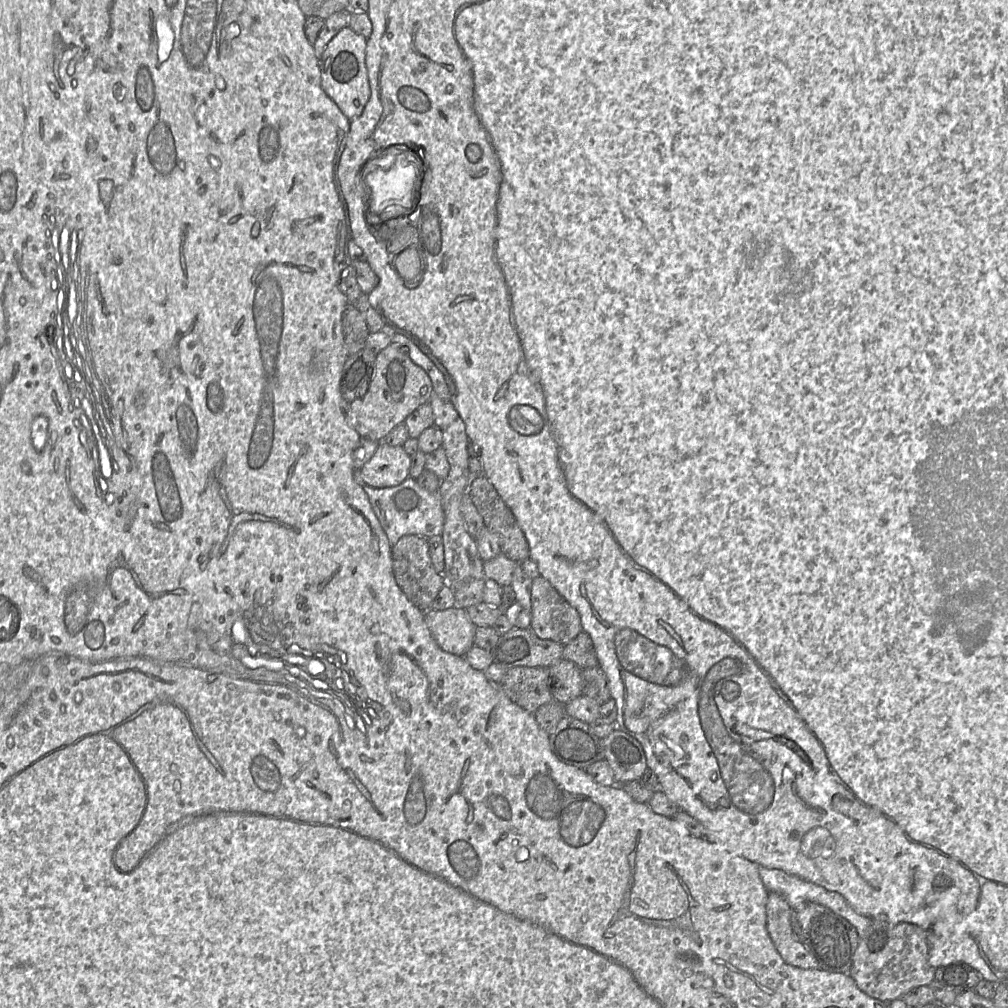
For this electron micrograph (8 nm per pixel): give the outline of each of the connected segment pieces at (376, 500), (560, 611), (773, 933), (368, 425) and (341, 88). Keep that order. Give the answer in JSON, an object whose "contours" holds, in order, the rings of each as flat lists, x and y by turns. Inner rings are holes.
{"contours":[[[410,477,397,486,374,488,365,485,362,489,367,494,391,546,404,535,413,534,428,539,442,534,445,515,438,491,429,492,422,488,417,480]],[[540,575,532,580,530,628,542,639,552,640,562,645,568,644,583,631,579,612,547,579]],[[768,892,766,918,769,936,784,962,804,969,820,969,817,957,796,937,792,928,792,909,782,895]],[[391,343,376,355,366,393,349,403,347,424,360,437,380,441,420,405,428,403,432,394,429,376,411,360,408,348,399,343]],[[348,26,332,38,319,58,321,87,349,120,362,114,371,95,365,64,366,46,367,39]]]}

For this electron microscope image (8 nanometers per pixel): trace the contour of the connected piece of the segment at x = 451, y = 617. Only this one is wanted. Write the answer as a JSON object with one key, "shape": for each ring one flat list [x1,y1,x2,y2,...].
{"shape":[[455,605,445,610,429,609,424,612,426,624,439,647,465,657,475,644,476,631,467,610]]}

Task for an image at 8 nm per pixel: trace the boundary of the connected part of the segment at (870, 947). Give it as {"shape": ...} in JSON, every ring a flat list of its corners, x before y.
{"shape":[[871,921,859,939,848,974,867,995,889,1003,916,987,928,986,934,980,936,968,928,963,928,951,925,932,916,925]]}

